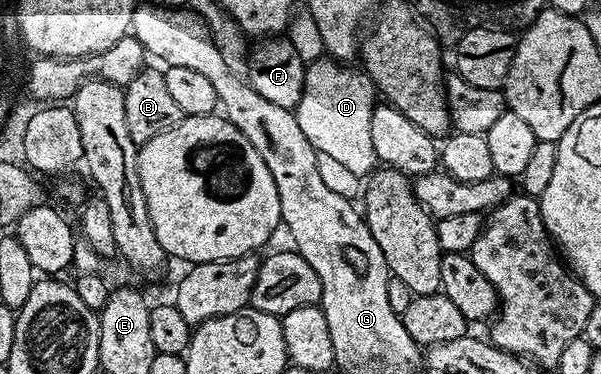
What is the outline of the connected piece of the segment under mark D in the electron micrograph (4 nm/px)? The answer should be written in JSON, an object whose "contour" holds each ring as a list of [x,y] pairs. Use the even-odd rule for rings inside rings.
{"contour":[[[321,59],[304,71],[302,99],[294,110],[298,127],[317,153],[330,155],[358,178],[364,179],[377,168],[374,143],[370,140],[370,115],[378,104],[378,90],[363,72],[351,73],[335,60]]]}

